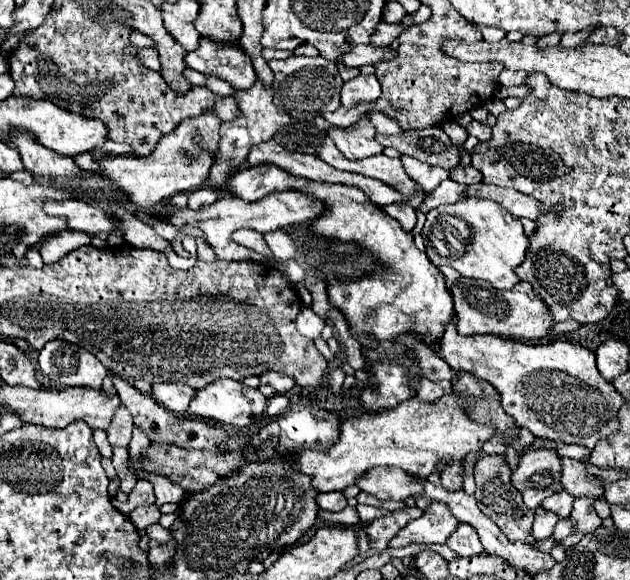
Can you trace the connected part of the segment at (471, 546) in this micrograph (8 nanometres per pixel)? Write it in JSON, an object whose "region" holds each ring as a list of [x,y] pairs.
{"region":[[[458,524],[456,532],[448,538],[446,542],[456,554],[468,558],[468,556],[476,556],[480,554],[484,548],[482,548],[482,542],[476,534],[476,530],[472,530],[472,526],[468,524]]]}

